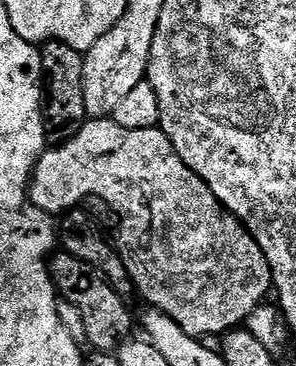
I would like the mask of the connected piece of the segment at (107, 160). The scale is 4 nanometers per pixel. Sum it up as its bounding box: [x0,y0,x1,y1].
[28,117,271,337]

